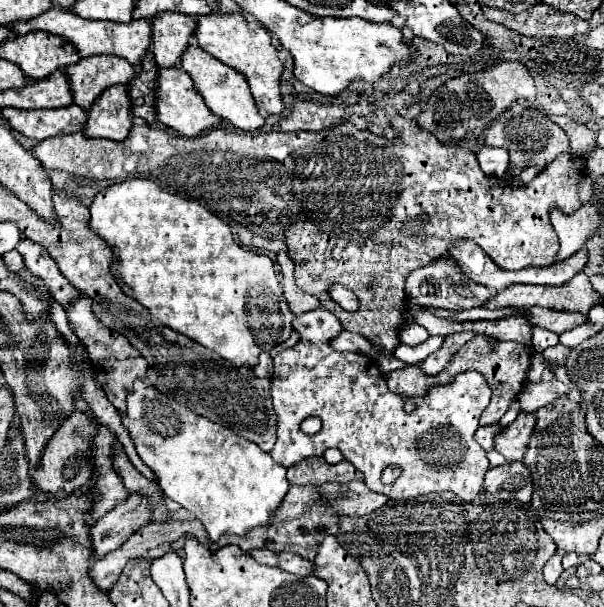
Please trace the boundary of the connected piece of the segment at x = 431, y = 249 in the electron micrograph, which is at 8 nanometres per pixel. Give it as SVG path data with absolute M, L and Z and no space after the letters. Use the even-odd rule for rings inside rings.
M395 115L391 125L401 131L401 141L385 139L369 129L359 129L349 121L317 133L241 133L219 127L195 139L149 125L133 125L129 137L121 143L73 133L39 141L31 149L31 155L35 155L47 171L67 171L87 179L153 177L163 189L195 199L211 213L243 225L259 237L283 239L295 263L297 285L305 293L319 297L321 307L331 311L341 321L343 329L357 331L375 345L395 351L407 303L407 275L427 265L437 253L445 253L451 241L475 241L501 269L523 269L527 265L549 265L555 261L559 239L549 221L549 209L559 207L563 213L573 213L577 209L577 203L581 203L579 183L585 177L581 171L585 169L585 161L579 161L573 153L561 153L531 183L513 185L487 177L473 151L441 145L437 137L431 137L431 133L419 129L417 123L407 117ZM335 283L357 293L357 311L345 311L331 299L329 287Z

